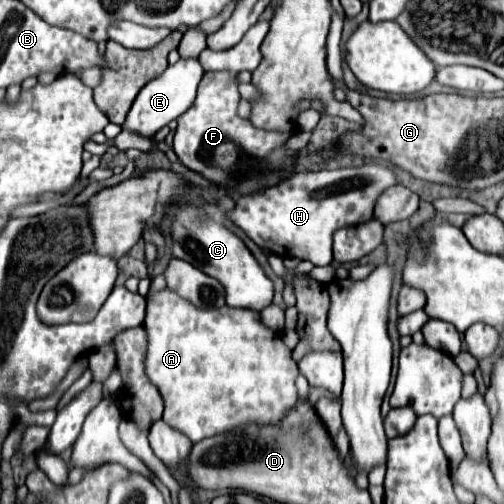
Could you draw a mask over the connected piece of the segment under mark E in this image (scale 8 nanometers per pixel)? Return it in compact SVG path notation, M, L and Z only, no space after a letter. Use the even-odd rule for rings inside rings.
M181 59L177 61L173 67L167 67L163 75L159 75L157 79L149 81L137 95L133 107L129 109L125 123L121 125L121 129L133 131L141 137L153 137L161 127L165 127L167 123L171 123L173 119L177 119L181 113L185 113L197 93L197 85L203 77L203 67L199 65L197 59Z

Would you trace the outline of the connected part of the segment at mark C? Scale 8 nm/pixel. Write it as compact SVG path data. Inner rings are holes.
M183 205L177 209L177 219L173 223L173 255L177 259L189 261L209 277L217 279L225 289L225 301L229 307L247 307L261 311L271 305L273 299L273 282L259 267L257 259L243 245L243 241L233 235L223 225L211 221L201 209Z

